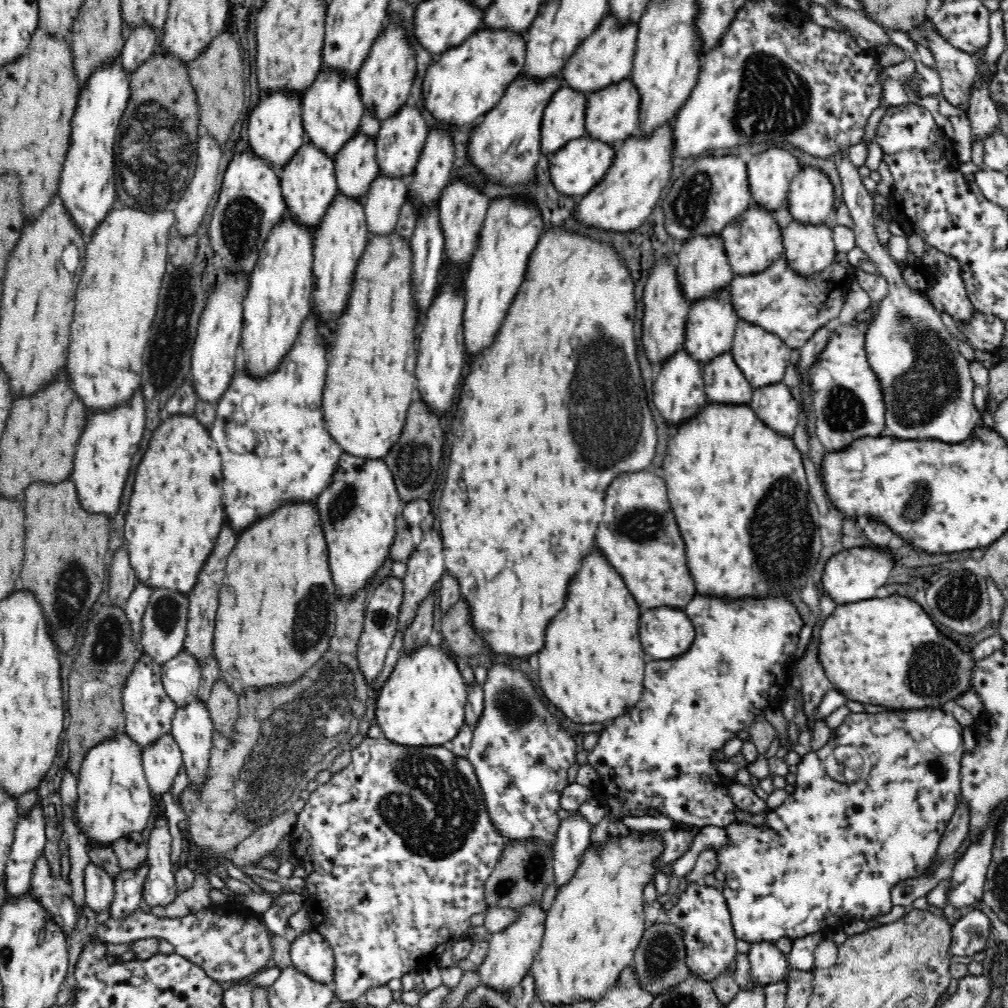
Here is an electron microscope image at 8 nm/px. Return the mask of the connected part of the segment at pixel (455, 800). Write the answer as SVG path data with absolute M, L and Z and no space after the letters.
M366 737L351 751L352 761L339 773L311 793L305 807L297 816L294 830L289 837L291 849L296 860L306 869L307 890L304 892L303 905L316 932L334 948L336 956L335 986L340 1001L355 1001L364 997L370 989L386 986L390 980L402 978L410 973L423 973L437 966L442 952L461 941L468 941L471 934L466 930L474 928L470 918L482 913L488 907L485 901L485 886L488 878L495 872L505 848L504 838L494 830L485 810L484 797L473 766L469 760L460 760L446 747L436 749L410 749L390 743L382 737Z

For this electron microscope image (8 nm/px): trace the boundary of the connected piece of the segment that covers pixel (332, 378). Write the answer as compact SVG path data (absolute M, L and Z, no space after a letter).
M396 233L388 238L370 237L359 262L350 305L339 324L339 337L328 353L322 400L324 426L332 440L342 448L344 456L352 456L364 462L382 462L399 444L416 397L417 344L413 334L416 317L410 297L410 247Z

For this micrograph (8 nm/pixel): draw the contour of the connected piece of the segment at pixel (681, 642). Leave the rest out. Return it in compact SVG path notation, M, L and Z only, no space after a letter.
M656 608L640 614L640 642L652 660L674 659L694 640L694 626L682 610Z

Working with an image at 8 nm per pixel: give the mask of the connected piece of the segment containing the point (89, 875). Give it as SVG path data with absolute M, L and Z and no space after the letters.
M90 863L86 869L85 902L92 912L108 912L115 897L115 881L99 866Z

